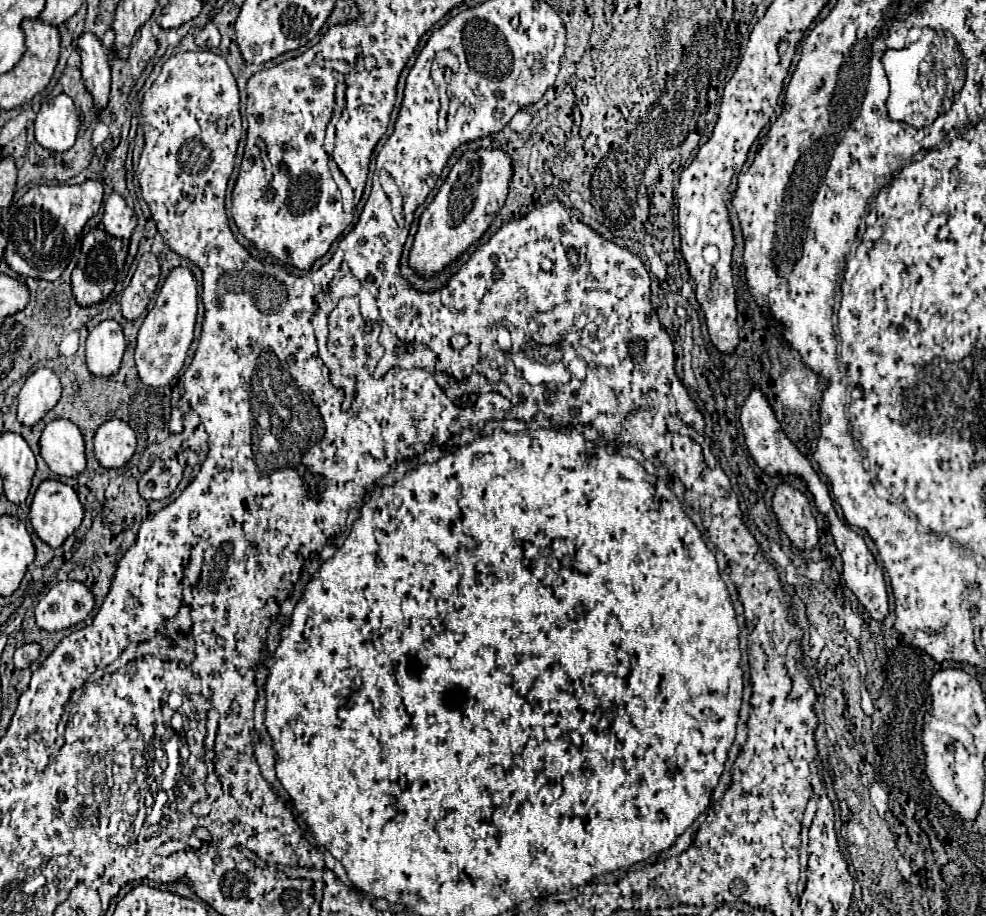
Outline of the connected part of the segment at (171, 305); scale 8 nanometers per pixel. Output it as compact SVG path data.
M176 266L170 270L162 290L156 296L154 308L146 314L136 344L136 368L140 380L146 386L166 386L184 366L188 348L194 340L194 324L196 324L196 304L198 304L198 286L190 268Z

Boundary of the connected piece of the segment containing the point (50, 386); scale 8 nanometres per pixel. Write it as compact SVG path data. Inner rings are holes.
M38 368L30 374L18 394L18 420L24 426L34 426L48 410L56 406L62 394L60 378L50 368Z

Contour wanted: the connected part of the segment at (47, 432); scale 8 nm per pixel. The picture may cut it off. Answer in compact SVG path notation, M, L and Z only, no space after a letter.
M64 418L50 422L40 436L40 456L60 476L72 478L84 472L86 454L80 428Z

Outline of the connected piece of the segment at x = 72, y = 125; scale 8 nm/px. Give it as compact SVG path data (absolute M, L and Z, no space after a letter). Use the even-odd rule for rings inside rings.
M60 94L40 106L40 112L34 120L36 142L54 152L66 152L72 148L80 126L78 110L70 96Z

